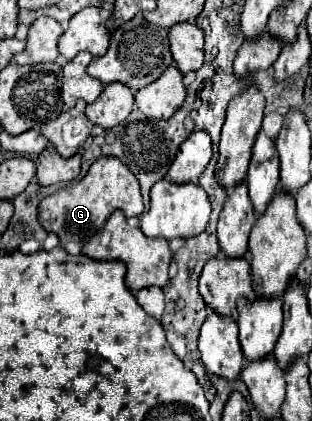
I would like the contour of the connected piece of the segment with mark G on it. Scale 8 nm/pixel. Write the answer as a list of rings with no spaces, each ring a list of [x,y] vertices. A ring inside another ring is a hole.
[[[101,157],[91,165],[89,173],[79,183],[71,187],[63,187],[39,203],[39,223],[47,231],[55,231],[59,235],[61,245],[69,241],[83,243],[91,235],[101,231],[107,217],[117,209],[121,209],[127,217],[133,215],[139,217],[143,213],[139,183],[137,177],[119,159]]]

